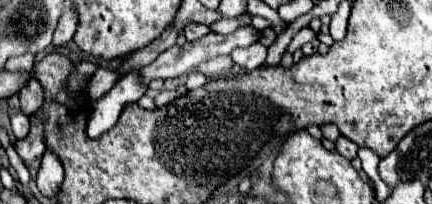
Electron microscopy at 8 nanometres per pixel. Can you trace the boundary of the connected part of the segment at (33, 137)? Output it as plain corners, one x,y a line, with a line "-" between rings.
40,126
30,128
30,134
28,134
28,138
24,142
22,140
16,142
16,152
20,154
20,158
26,164
30,164
34,158
42,158
44,148
46,148
44,146
44,132
42,132

